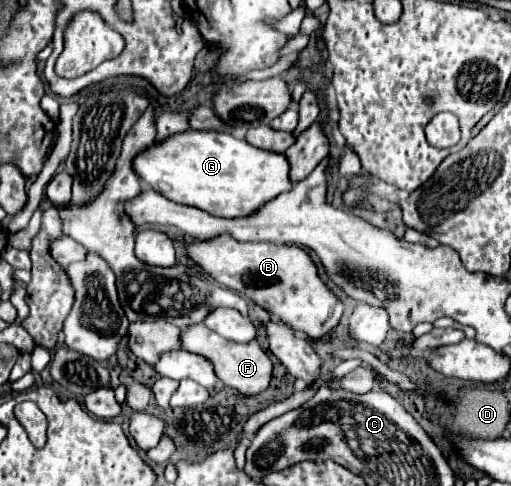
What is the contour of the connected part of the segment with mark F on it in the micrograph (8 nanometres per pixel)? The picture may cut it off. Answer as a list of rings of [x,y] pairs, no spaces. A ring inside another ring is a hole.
[[[198,322],[198,324],[190,324],[190,326],[182,328],[180,344],[182,344],[184,350],[188,350],[192,354],[200,354],[206,360],[210,360],[210,364],[214,366],[216,376],[220,378],[220,382],[224,386],[240,390],[242,394],[258,394],[258,392],[266,390],[268,384],[270,384],[272,362],[262,352],[262,348],[260,348],[260,344],[256,340],[252,340],[252,342],[226,340],[226,338],[214,334],[210,328],[206,328],[204,322]]]

